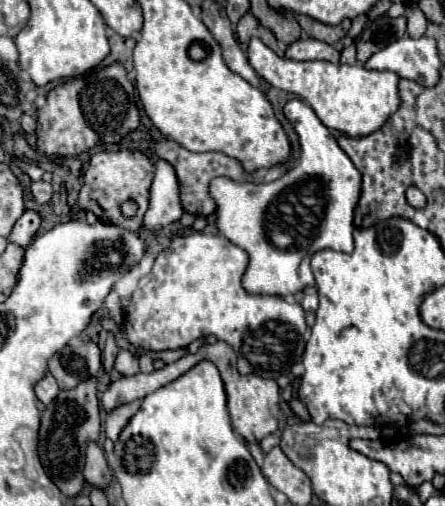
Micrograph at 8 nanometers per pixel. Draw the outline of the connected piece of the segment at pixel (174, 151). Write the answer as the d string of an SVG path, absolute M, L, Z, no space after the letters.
M155 140L151 142L151 150L157 158L169 162L175 172L177 172L177 178L179 178L179 190L181 190L181 204L183 204L183 210L189 212L189 214L195 214L195 216L211 216L215 212L215 204L213 200L209 198L209 180L215 178L215 176L225 176L225 178L231 178L235 182L253 182L253 184L265 184L265 182L273 182L277 178L281 178L285 172L287 172L287 166L289 164L279 164L279 166L273 166L269 170L257 170L257 172L245 172L241 168L241 164L235 160L235 158L229 158L225 154L219 154L219 152L205 152L205 154L195 154L195 152L189 152L185 148L181 148L177 142L173 140Z

